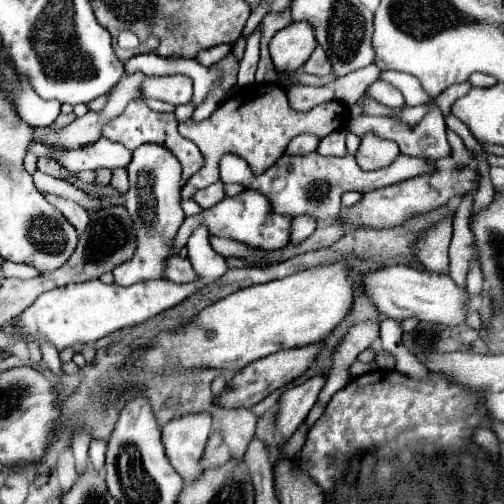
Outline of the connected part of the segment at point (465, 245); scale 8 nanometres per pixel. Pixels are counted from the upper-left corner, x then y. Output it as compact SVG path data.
M468 193L458 206L458 212L454 216L454 234L450 242L450 276L458 286L466 284L466 274L470 268L470 262L474 258L474 234L470 230L470 210L475 193Z

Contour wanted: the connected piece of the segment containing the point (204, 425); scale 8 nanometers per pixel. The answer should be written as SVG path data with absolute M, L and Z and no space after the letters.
M190 412L180 418L172 418L162 428L166 458L186 482L196 480L202 472L198 462L202 458L210 430L212 416L208 412Z

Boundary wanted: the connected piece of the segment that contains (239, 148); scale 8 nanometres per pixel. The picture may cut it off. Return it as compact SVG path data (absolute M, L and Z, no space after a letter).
M252 84L252 90L242 90L242 94L232 96L224 104L220 104L220 108L208 120L186 120L178 126L178 132L204 152L204 168L186 182L186 186L182 188L182 198L192 198L196 190L220 180L218 160L222 158L222 154L236 152L246 158L254 174L262 174L286 152L286 146L294 136L310 132L318 138L324 138L326 134L344 128L344 124L348 122L346 114L346 106L336 100L318 104L310 112L296 112L290 108L284 88L280 88L278 84Z

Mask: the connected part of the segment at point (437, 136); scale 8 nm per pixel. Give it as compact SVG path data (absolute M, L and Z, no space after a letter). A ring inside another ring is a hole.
M434 101L429 102L427 106L429 108L427 115L416 126L406 126L406 124L394 120L394 118L366 118L366 116L350 120L348 126L358 136L362 136L366 132L376 132L378 136L396 142L400 146L400 152L406 154L406 156L418 156L418 158L444 158L444 156L450 156L445 119Z

